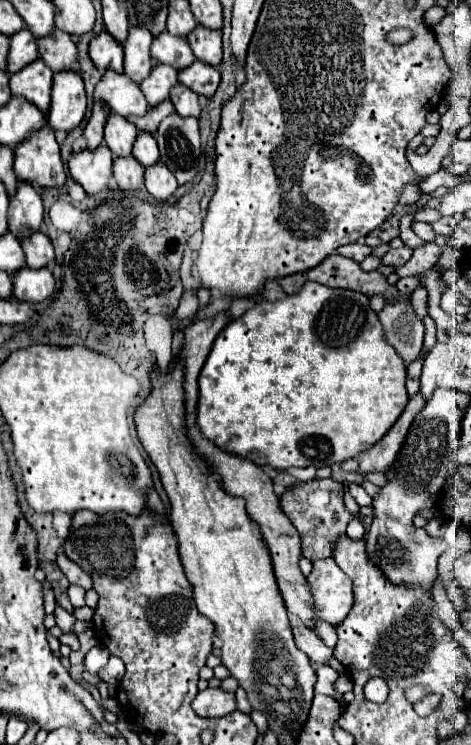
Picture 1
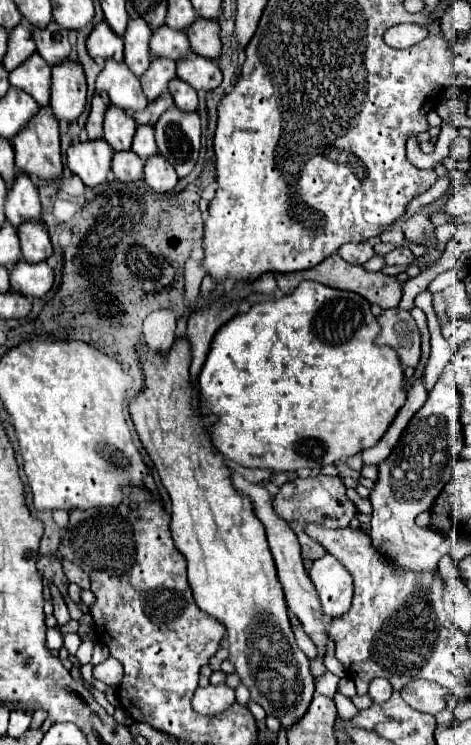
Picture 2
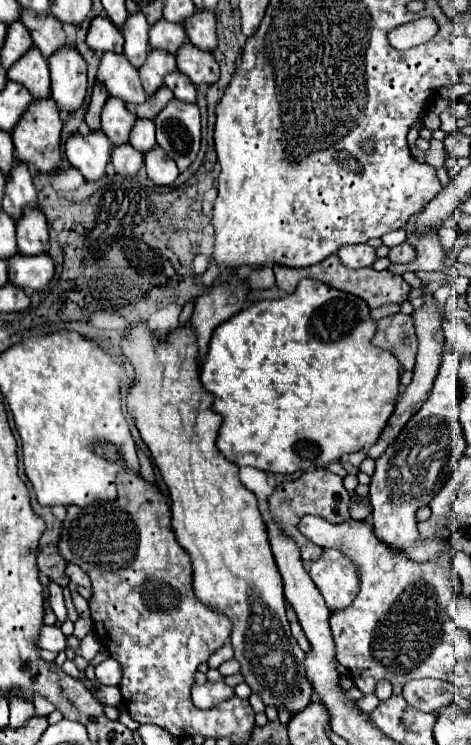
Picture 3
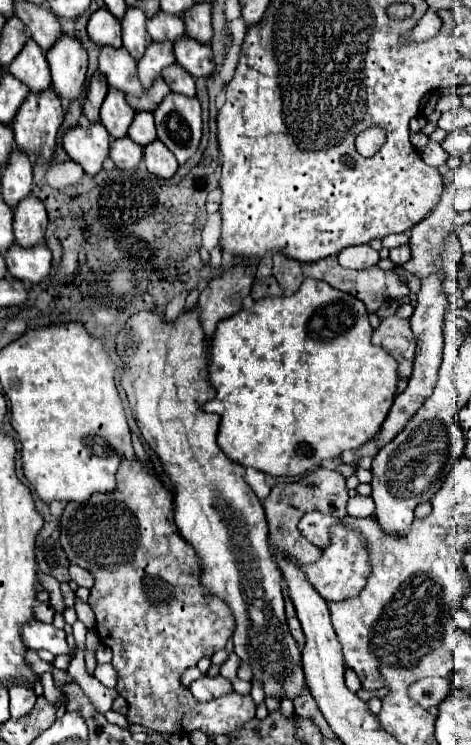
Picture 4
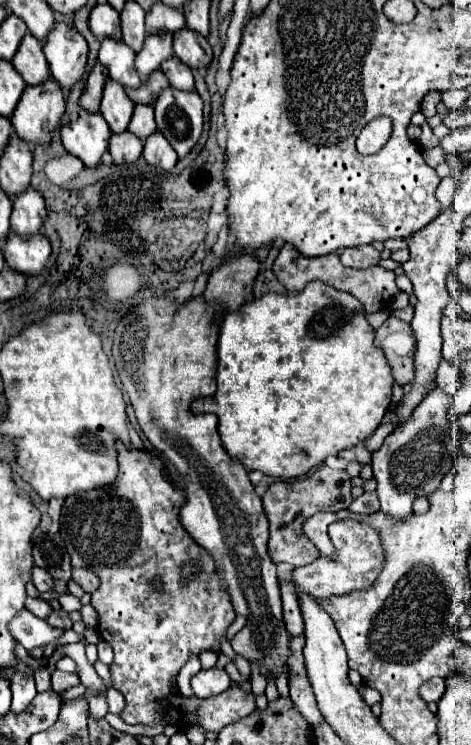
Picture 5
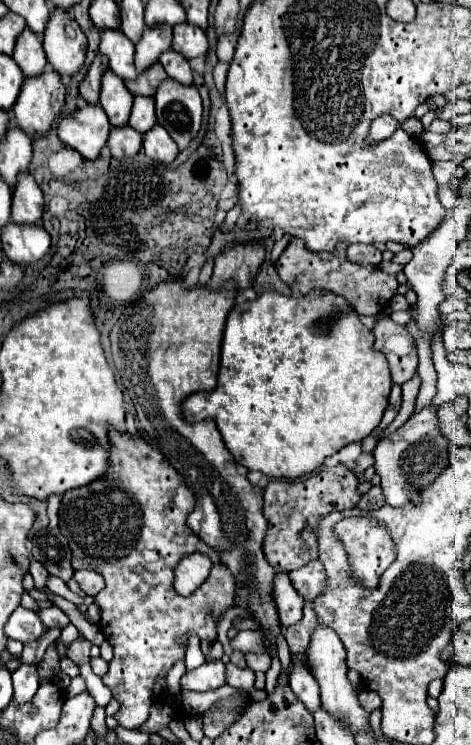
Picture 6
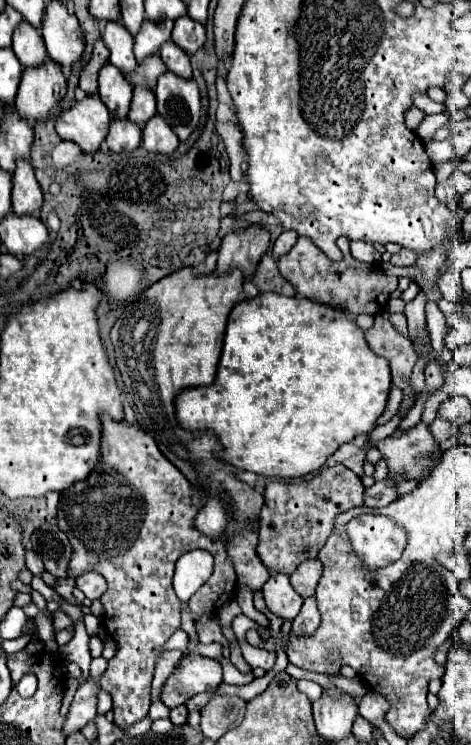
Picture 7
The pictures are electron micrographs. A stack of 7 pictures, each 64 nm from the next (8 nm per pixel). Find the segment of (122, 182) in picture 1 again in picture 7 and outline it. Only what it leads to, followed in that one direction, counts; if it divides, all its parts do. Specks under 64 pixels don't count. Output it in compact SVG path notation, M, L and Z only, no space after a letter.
M112 120L110 132L106 136L106 144L110 152L134 152L142 142L142 128L132 124L130 120Z

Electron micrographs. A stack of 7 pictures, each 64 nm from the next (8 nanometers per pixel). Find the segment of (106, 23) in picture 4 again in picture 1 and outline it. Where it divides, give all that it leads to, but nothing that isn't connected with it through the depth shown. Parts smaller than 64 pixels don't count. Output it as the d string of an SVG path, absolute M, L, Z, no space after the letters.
M102 32L100 36L90 40L90 56L100 72L106 72L106 70L114 70L118 74L124 72L122 46L116 44L116 40L112 40L112 36L108 36L108 32Z

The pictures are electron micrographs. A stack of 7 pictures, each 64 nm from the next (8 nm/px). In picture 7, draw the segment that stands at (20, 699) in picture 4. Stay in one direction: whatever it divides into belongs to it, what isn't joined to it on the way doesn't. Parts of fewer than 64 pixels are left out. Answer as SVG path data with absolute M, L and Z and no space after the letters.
M26 672L18 684L16 684L16 692L22 696L22 698L30 698L34 692L36 692L36 676L32 672Z

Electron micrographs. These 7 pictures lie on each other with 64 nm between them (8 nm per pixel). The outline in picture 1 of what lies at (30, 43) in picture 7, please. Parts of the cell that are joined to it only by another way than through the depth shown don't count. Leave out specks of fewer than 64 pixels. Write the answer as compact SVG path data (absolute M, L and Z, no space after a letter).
M42 62L30 64L28 68L10 74L10 90L18 98L26 98L44 114L50 110L50 92L52 92L54 72Z

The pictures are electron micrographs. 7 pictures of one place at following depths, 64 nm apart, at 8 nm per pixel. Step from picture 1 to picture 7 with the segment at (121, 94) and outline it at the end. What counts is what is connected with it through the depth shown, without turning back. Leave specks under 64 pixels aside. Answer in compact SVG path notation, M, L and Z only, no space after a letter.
M106 24L106 30L102 34L102 40L106 48L110 50L110 64L120 68L122 74L130 74L136 68L136 60L132 54L134 38L130 32L124 32L124 26L118 24Z

